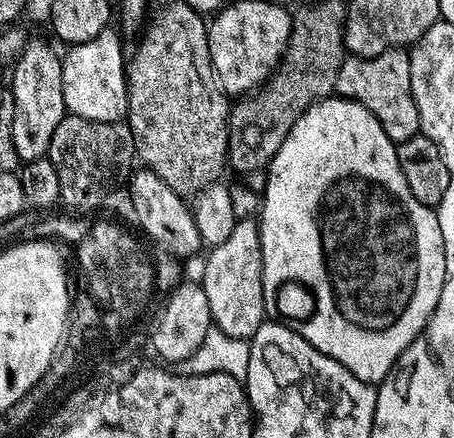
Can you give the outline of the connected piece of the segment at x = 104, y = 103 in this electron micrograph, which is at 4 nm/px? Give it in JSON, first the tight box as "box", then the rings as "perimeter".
{"box":[63,27,129,121],"perimeter":[[[110,27],[95,39],[72,46],[64,54],[63,99],[72,116],[88,121],[120,121],[129,112],[129,82],[125,80],[126,50],[121,50],[121,37]]]}

